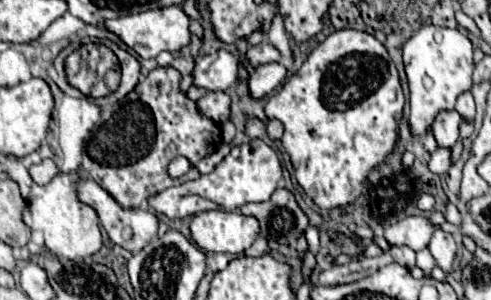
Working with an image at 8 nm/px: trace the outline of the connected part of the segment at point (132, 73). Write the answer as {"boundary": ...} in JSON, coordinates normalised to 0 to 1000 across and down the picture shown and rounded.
{"boundary":[[[232,147],[232,167],[236,167],[236,187],[244,200],[244,227],[248,227],[248,260],[244,260],[244,287],[236,307],[228,307],[224,320],[208,327],[208,333],[220,333],[220,340],[236,340],[236,333],[248,333],[265,300],[273,300],[273,287],[281,280],[285,267],[285,213],[281,200],[261,180],[257,167],[240,160],[240,147]]]}

